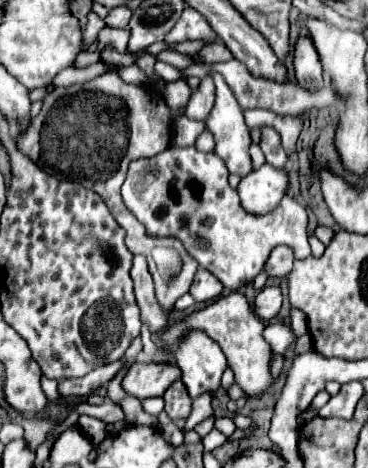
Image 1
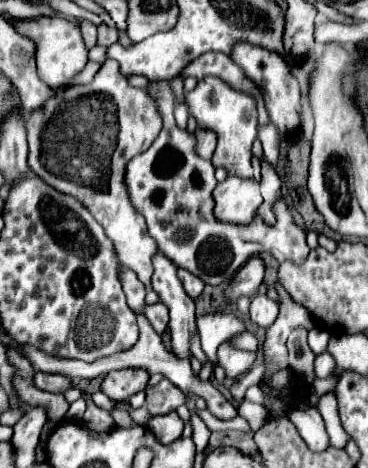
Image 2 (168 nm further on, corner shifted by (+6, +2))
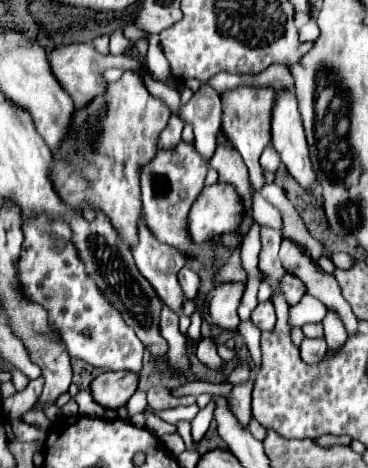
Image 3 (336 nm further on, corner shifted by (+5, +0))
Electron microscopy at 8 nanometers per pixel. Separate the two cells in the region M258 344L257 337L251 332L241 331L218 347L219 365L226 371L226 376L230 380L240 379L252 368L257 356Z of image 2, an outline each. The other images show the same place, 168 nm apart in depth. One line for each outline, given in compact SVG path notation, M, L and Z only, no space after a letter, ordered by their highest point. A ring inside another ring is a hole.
M248 331L236 333L234 336L232 336L232 338L230 338L230 342L241 350L250 350L251 352L257 351L259 346L257 337Z
M230 339L222 342L217 350L219 365L226 371L226 376L233 381L248 373L256 360L256 353L237 348Z

